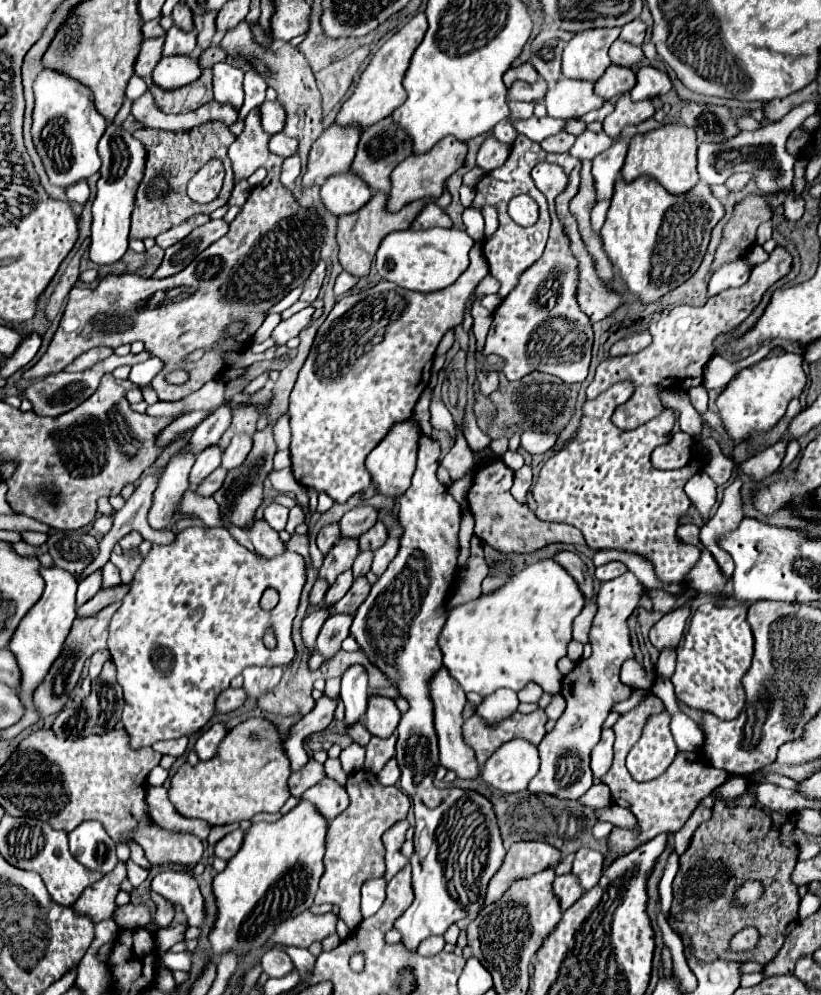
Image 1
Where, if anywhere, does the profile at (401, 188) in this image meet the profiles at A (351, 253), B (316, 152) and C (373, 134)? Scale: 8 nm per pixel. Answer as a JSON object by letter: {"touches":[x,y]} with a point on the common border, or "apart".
{"A":{"touches":[402,206]},"B":"apart","C":{"touches":[393,169]}}

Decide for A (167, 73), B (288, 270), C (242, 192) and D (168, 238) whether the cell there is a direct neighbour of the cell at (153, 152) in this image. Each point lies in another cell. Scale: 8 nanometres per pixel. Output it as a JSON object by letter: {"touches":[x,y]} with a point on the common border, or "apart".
{"A":"apart","B":{"touches":[230,160]},"C":{"touches":[230,193]},"D":{"touches":[182,222]}}

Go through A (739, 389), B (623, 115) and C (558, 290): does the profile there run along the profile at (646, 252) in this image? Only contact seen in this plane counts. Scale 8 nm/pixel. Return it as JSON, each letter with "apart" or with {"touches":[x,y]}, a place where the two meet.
{"A":"apart","B":"apart","C":"apart"}

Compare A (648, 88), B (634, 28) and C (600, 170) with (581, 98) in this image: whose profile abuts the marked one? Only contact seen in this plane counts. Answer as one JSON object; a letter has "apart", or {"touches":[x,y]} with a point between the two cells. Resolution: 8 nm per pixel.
{"A":"apart","B":"apart","C":"apart"}

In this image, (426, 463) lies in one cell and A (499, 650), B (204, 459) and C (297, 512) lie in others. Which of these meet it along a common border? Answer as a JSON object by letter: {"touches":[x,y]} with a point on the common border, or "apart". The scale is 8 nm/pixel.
{"A":{"touches":[438,638]},"B":"apart","C":"apart"}

